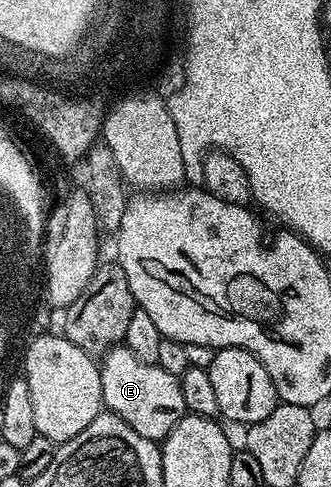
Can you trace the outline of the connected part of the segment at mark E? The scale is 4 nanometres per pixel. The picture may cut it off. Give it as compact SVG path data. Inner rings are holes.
M125 344L107 350L100 362L102 371L102 400L105 409L120 416L140 436L164 440L182 415L187 413L184 392L179 378L152 362L140 360Z

